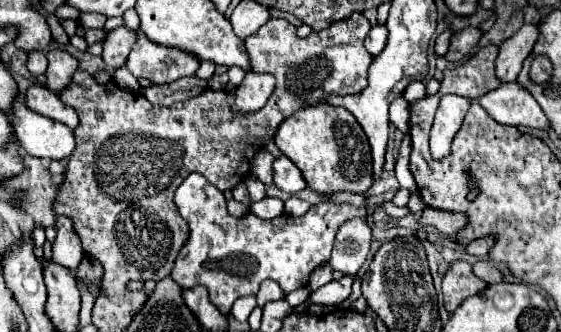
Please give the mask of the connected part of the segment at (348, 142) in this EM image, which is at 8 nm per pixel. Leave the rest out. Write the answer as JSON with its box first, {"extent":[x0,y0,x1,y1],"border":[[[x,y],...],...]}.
{"extent":[276,104,373,194],"border":[[[316,104],[308,110],[298,110],[280,124],[276,144],[302,170],[308,188],[318,194],[338,190],[364,194],[373,184],[372,156],[366,134],[344,106]]]}

